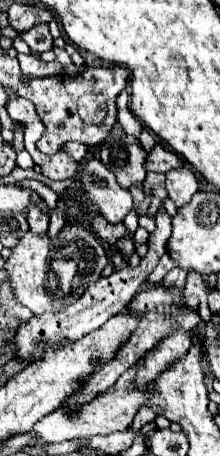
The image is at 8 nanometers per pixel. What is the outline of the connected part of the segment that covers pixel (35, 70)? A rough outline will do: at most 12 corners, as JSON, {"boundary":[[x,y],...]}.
{"boundary":[[19,53],[23,83],[31,77],[63,73],[57,61],[45,63],[35,55]]}

